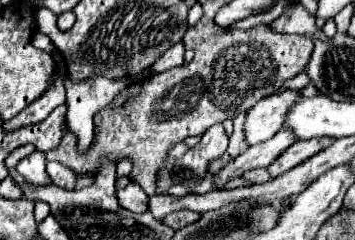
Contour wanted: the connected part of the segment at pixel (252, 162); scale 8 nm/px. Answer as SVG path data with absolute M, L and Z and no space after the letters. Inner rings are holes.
M281 129L273 139L249 147L247 151L239 153L237 157L233 157L219 173L213 175L215 187L217 187L217 189L223 189L229 179L243 177L243 173L249 171L249 169L269 167L269 163L273 163L273 159L275 159L287 145L293 145L293 139L289 139L289 131Z

